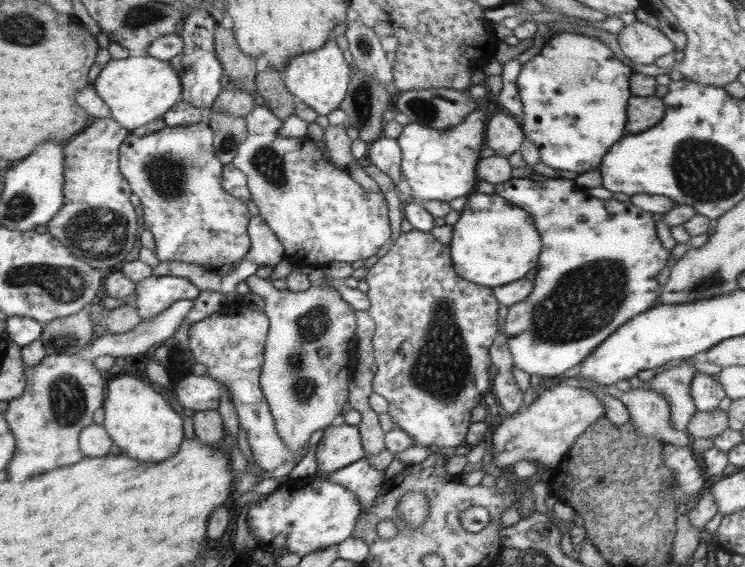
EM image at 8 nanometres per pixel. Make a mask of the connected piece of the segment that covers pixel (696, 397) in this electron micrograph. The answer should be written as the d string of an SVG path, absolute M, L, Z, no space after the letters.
M701 373L692 380L690 392L695 407L700 412L708 412L718 408L718 404L726 396L718 379Z

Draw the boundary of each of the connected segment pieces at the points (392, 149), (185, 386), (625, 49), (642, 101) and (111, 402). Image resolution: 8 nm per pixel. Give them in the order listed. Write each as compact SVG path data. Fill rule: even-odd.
M381 136L378 140L368 145L368 156L372 165L385 172L392 182L402 180L401 160L402 153L397 139Z
M191 373L175 384L174 393L184 408L192 410L218 410L223 393L222 384L212 380L207 374L195 376Z
M639 20L625 25L618 40L624 56L633 64L655 64L657 58L675 52L672 41L658 27Z
M632 95L627 106L625 134L638 134L654 126L664 116L665 104L654 95Z
M108 376L107 395L103 404L105 417L103 427L112 438L114 444L121 448L122 454L141 460L145 463L162 462L169 459L176 451L179 450L184 437L184 426L182 417L172 409L172 405L168 404L162 397L162 394L153 390L152 387L146 386L142 380L134 376Z

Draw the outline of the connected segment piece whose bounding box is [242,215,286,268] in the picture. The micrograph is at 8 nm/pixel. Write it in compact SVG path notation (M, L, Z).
M251 215L248 226L251 248L242 260L256 262L258 266L274 268L285 257L285 249L279 242L270 225L260 216Z

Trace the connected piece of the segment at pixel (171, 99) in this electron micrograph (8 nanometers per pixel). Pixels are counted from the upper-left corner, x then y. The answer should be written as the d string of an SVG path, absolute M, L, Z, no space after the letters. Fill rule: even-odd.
M131 54L124 59L111 59L94 82L96 94L109 106L111 117L126 130L144 126L165 112L181 98L180 77L167 61L146 54Z

